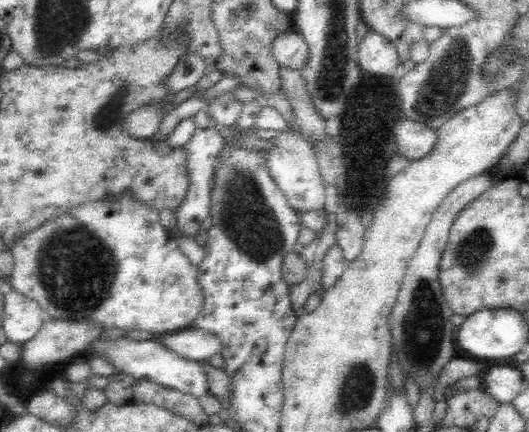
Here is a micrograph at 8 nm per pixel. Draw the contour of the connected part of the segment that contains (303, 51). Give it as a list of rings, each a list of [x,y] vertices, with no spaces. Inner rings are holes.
[[[291,30],[277,37],[271,46],[273,58],[287,68],[300,71],[309,56],[309,45],[299,33]]]

